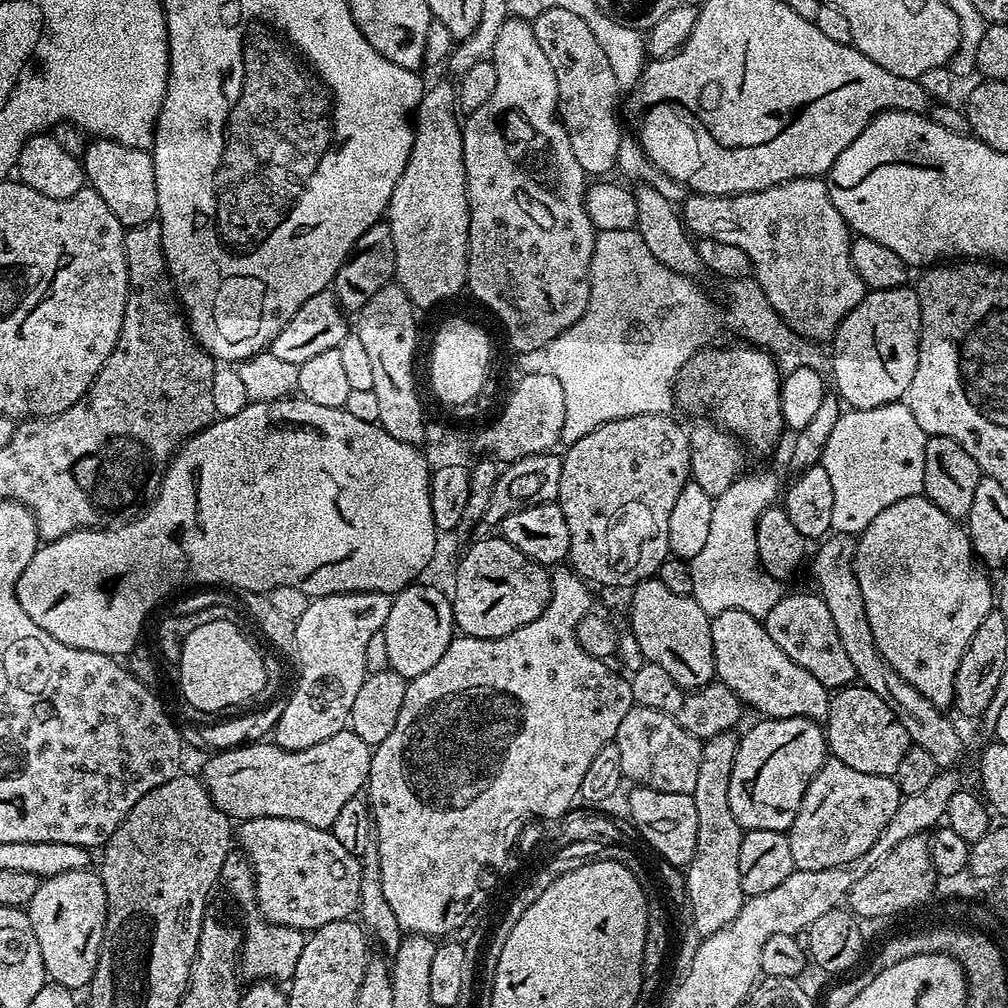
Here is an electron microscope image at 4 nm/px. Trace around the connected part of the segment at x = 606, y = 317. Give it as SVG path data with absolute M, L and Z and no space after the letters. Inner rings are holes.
M642 246L635 247L597 247L596 254L590 262L590 274L588 275L590 278L590 298L582 318L578 318L578 322L574 322L574 326L570 326L562 334L558 334L558 338L554 338L548 343L546 349L548 364L546 364L546 368L547 371L554 374L554 378L558 378L566 397L566 422L562 426L562 434L560 435L561 441L565 445L578 442L578 438L586 438L586 434L590 434L598 426L602 426L606 422L614 422L618 418L630 418L642 414L671 413L673 411L671 408L674 408L676 375L682 370L682 366L686 366L686 362L695 352L700 351L702 346L709 343L708 336L714 332L716 308L708 301L707 294L696 285L697 281L691 276L683 276L674 270L670 270L662 262L658 262L658 258L654 258L654 254L650 254L650 250L646 250Z

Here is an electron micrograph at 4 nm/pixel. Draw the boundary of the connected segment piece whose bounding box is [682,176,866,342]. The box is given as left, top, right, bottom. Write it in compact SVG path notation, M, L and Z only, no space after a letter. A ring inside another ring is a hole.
M821 177L794 178L766 190L737 196L688 194L682 200L682 219L693 237L730 242L730 246L746 250L752 263L752 276L766 294L770 306L807 340L827 341L866 294L862 278L858 278L858 270L854 270L854 262L850 262L853 233L842 214L838 214L838 206L830 202L828 185Z

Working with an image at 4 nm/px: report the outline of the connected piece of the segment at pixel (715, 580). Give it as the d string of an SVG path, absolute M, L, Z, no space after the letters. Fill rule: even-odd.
M764 468L761 472L740 476L734 486L713 499L710 534L702 551L690 562L694 574L691 596L709 618L722 614L722 610L746 610L746 614L762 618L779 602L782 584L760 565L756 527L758 518L777 503L781 492L779 474L772 468Z

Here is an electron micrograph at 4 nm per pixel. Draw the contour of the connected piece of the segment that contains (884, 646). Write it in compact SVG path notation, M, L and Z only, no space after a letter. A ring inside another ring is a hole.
M923 494L902 498L902 502L886 506L886 510L882 510L882 514L878 514L878 518L874 518L874 522L870 522L870 526L866 526L866 530L859 533L856 542L856 577L862 590L862 602L866 602L866 618L870 618L870 630L874 630L878 650L886 658L886 662L890 662L890 666L894 666L894 670L898 670L898 674L902 674L902 678L906 678L906 682L910 682L910 686L918 690L918 694L926 694L926 698L930 698L930 702L934 702L934 706L938 706L941 710L947 709L947 704L951 705L955 701L956 675L962 662L962 654L966 654L966 646L970 646L974 630L982 626L982 618L986 618L986 614L993 611L994 584L993 581L992 584L988 581L987 574L989 575L976 559L965 525L938 510L938 506L934 506L934 502L930 502Z

